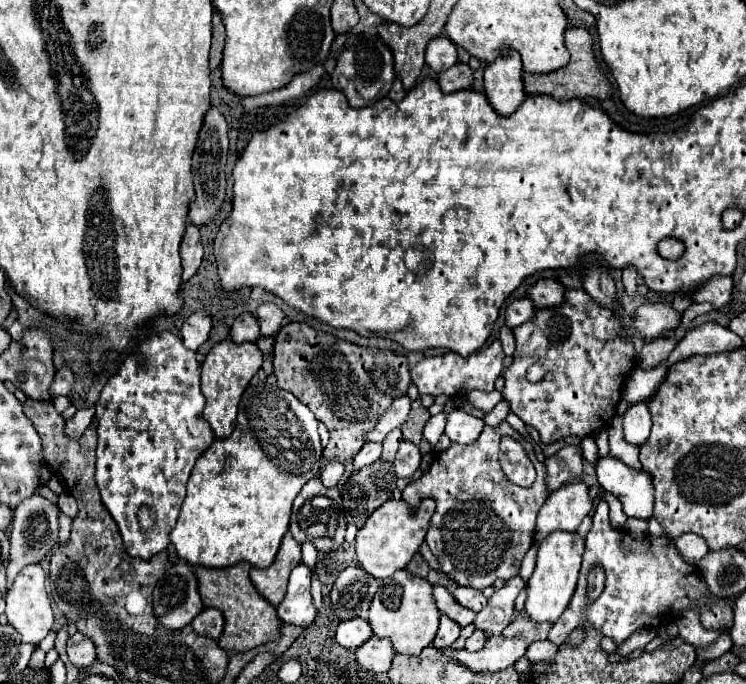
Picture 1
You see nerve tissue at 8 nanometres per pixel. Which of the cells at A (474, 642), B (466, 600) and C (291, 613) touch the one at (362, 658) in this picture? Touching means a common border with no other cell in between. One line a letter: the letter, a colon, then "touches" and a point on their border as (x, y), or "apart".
A: apart
B: apart
C: apart

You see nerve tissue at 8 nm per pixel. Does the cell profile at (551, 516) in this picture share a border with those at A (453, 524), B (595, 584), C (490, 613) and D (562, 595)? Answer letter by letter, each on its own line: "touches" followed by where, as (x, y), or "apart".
A: touches (537, 514)
B: apart
C: apart
D: touches (559, 529)

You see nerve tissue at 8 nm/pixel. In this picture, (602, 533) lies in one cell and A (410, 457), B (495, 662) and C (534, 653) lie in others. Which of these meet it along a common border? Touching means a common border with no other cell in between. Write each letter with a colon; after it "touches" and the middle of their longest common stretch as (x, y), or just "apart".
A: apart
B: touches (549, 630)
C: touches (552, 642)

